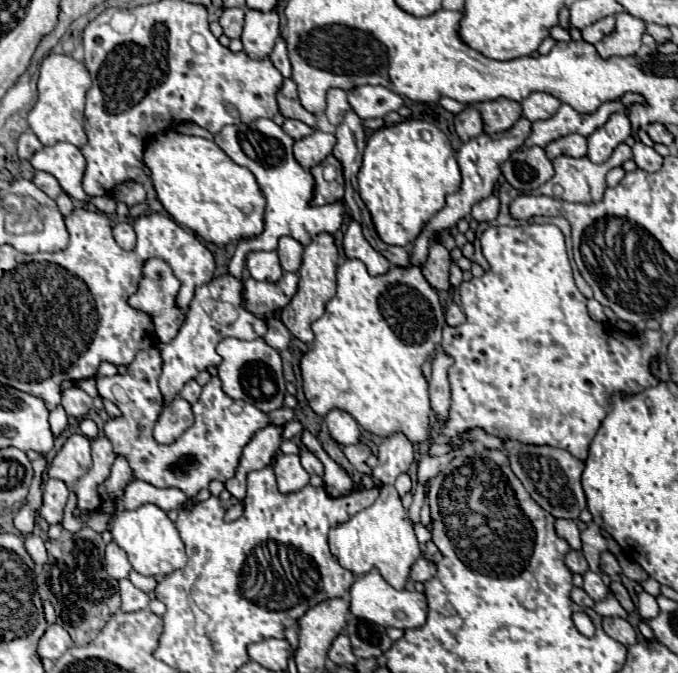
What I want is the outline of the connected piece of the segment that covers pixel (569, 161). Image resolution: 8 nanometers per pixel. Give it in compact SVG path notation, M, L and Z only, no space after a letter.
M626 143L618 145L612 153L612 157L600 165L592 163L588 157L580 157L580 159L574 159L574 157L566 157L566 155L560 155L556 157L554 161L554 167L556 167L556 173L554 177L542 185L538 189L538 193L544 193L544 195L550 195L550 197L560 197L564 201L574 201L574 203L598 203L602 201L602 193L606 191L606 173L610 169L614 169L616 165L622 165L626 159L632 157L632 151Z

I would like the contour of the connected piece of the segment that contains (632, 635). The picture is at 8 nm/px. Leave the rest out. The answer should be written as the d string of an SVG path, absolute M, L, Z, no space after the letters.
M604 617L604 619L602 619L602 627L606 629L606 633L608 633L612 639L620 641L622 645L634 645L634 643L638 641L634 627L632 627L628 621L624 621L624 619Z

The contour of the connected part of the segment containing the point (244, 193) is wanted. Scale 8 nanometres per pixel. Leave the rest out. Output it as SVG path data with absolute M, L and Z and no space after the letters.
M168 129L168 131L154 135L154 139L144 149L142 161L150 169L150 179L152 179L156 197L162 203L162 207L170 213L170 217L176 223L186 225L200 237L204 237L220 247L226 247L228 243L234 243L238 239L254 237L264 229L262 215L264 215L266 201L260 193L260 187L258 187L254 175L246 167L236 165L214 141L184 135L184 133L178 133L176 129Z

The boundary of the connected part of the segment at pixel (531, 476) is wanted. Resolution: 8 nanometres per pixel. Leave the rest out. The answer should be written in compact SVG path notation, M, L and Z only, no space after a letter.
M504 439L504 449L502 449L508 459L514 475L522 481L524 489L530 493L530 497L546 509L554 517L562 519L578 519L580 511L586 509L586 497L580 485L580 477L584 471L584 463L570 455L564 449L554 449L554 447L540 447L540 445L526 445L520 441Z

